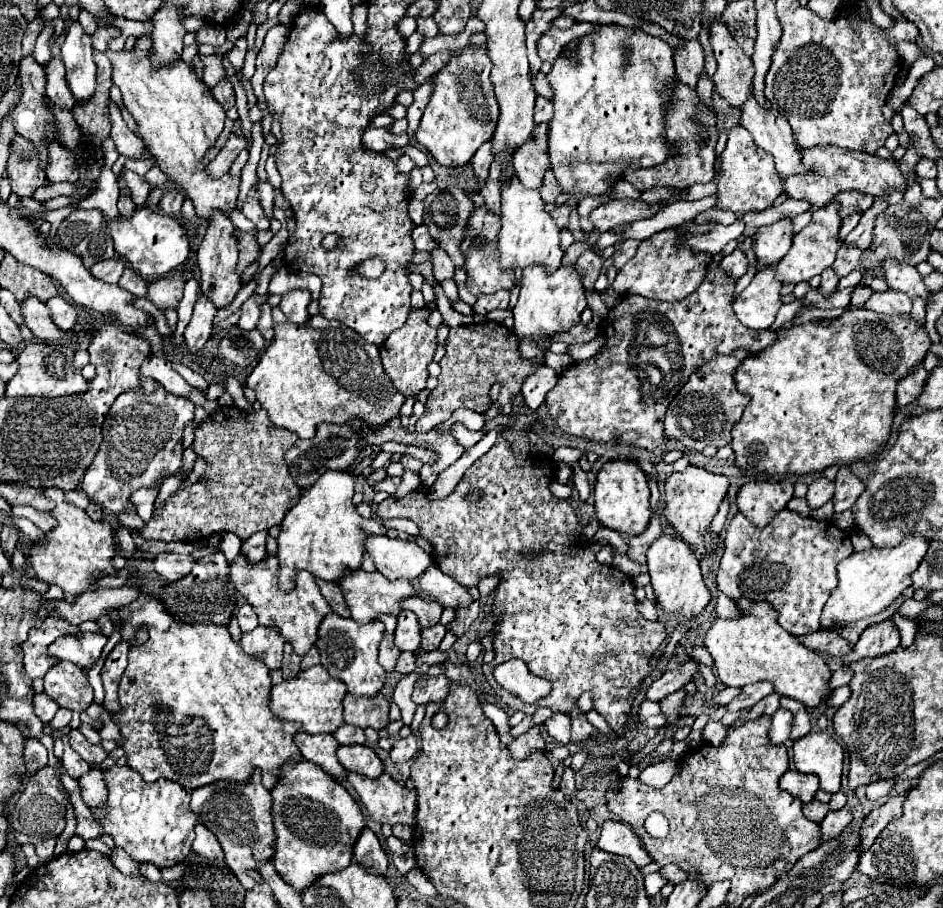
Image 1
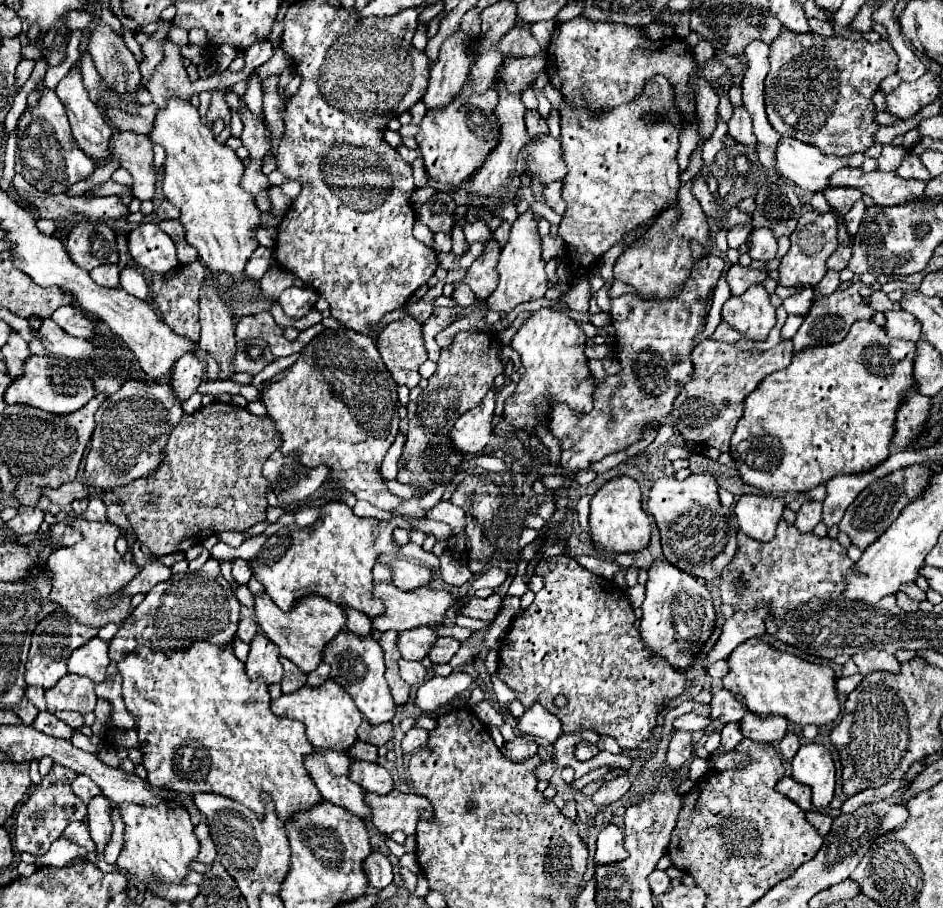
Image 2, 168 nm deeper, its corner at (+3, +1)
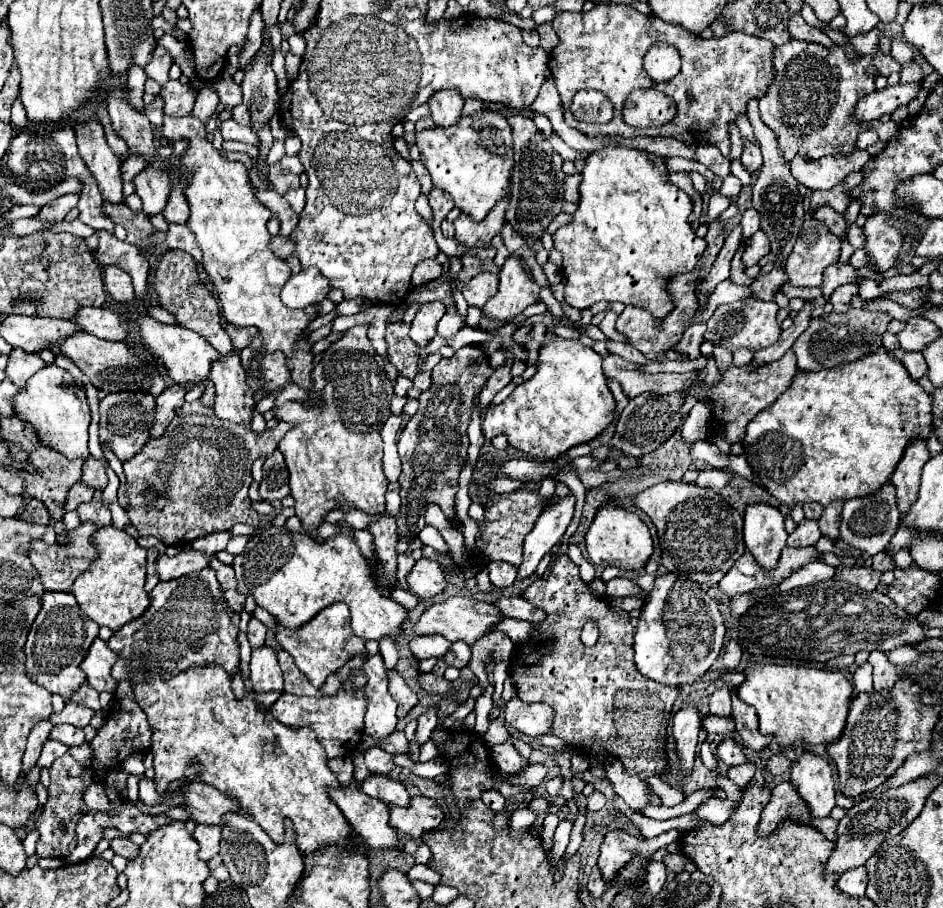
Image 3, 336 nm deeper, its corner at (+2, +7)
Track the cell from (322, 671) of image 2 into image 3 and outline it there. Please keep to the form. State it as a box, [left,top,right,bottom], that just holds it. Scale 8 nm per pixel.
[320,674,342,696]

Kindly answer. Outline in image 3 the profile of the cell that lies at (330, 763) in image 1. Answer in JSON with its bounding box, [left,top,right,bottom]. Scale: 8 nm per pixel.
[329,778,397,848]

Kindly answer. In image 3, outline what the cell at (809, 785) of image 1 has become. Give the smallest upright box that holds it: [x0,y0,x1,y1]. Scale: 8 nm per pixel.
[759,780,811,836]

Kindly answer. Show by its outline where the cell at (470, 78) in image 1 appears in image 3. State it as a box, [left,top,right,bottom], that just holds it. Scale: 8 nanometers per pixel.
[415,108,513,220]

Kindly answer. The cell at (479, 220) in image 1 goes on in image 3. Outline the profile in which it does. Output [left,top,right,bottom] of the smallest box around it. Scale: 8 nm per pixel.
[461,272,499,308]

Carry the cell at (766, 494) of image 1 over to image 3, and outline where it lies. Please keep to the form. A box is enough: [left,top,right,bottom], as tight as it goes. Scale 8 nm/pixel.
[743,504,787,568]

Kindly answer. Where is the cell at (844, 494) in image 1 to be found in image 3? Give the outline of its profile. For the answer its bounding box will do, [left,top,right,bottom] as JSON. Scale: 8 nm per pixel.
[819,500,843,540]

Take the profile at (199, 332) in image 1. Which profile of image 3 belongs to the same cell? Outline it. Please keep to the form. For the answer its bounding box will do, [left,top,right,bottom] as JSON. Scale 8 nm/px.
[153,384,185,438]

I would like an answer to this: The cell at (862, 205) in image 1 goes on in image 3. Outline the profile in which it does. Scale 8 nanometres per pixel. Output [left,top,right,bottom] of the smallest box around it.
[811,182,853,212]

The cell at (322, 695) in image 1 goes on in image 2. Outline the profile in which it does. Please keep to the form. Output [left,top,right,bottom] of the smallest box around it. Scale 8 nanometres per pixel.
[272,680,362,750]

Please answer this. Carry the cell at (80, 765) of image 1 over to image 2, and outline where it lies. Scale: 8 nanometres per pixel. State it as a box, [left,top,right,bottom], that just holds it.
[72,774,100,804]

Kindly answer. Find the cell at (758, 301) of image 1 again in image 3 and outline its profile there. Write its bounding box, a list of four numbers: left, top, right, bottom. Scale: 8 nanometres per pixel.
[705,298,781,352]

